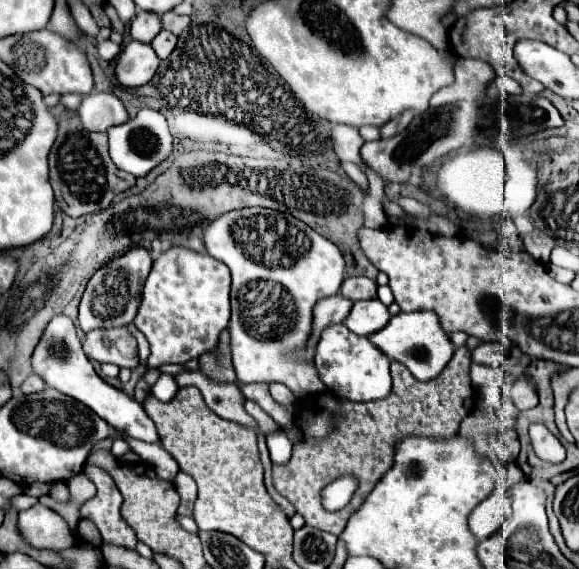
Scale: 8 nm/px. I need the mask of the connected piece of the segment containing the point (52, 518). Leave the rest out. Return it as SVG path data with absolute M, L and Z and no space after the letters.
M41 503L21 511L17 527L21 537L35 549L63 551L77 545L77 537L71 533L65 519Z

